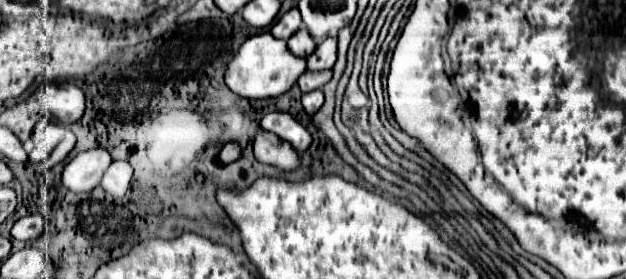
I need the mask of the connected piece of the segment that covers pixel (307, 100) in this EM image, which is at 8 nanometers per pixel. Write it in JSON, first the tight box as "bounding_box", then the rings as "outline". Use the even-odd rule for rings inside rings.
{"bounding_box":[303,89,323,115],"outline":[[[321,89],[303,93],[303,109],[307,111],[307,115],[313,115],[315,111],[319,111],[321,105],[323,105],[323,91]]]}

